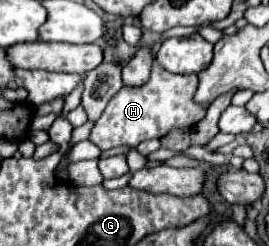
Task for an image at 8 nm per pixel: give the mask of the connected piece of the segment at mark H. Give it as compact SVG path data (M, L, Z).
M153 63L151 77L147 79L147 83L139 87L123 85L111 97L107 109L93 125L89 141L93 141L101 151L107 151L119 145L137 147L141 141L161 139L173 129L187 131L189 127L197 125L207 113L207 105L199 105L193 101L197 85L199 85L197 75L175 75L159 67L159 63Z

